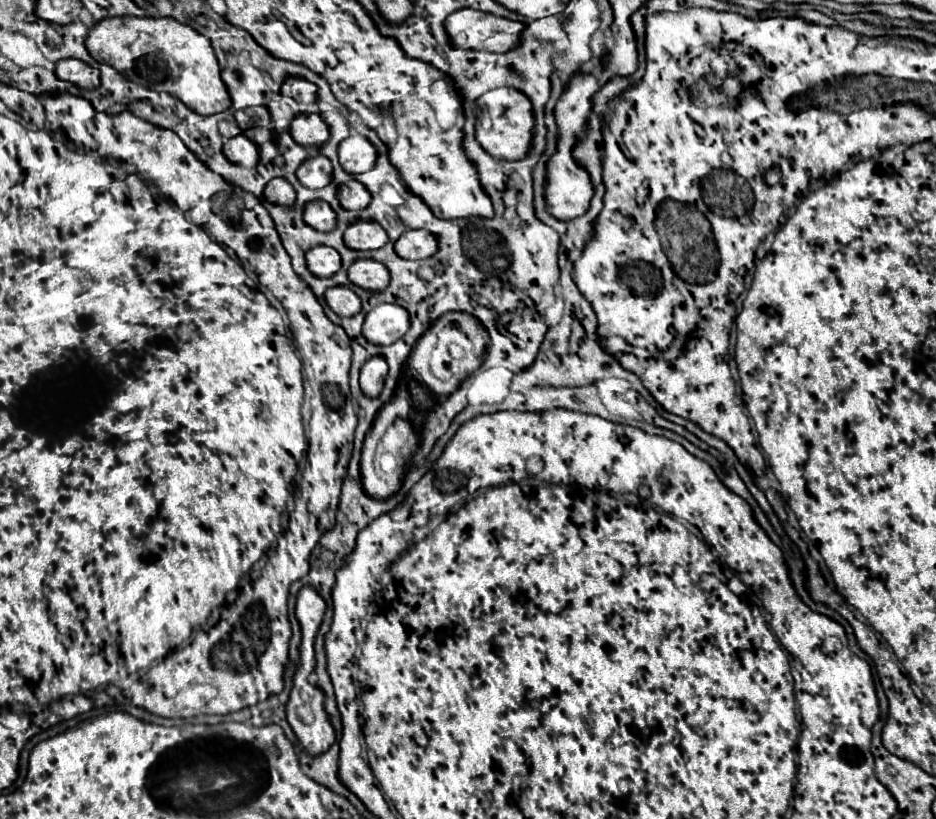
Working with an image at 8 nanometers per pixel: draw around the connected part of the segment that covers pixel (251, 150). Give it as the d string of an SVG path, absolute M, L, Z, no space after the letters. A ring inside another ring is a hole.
M243 134L235 136L235 138L229 138L225 144L223 144L223 156L231 162L231 164L237 164L237 166L257 166L259 162L259 150L257 146L245 138Z

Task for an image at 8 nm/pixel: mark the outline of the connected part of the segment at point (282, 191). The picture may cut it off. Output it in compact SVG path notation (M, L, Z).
M273 178L265 190L263 196L267 202L271 204L279 204L279 206L291 206L295 202L295 190L291 188L291 184L283 178Z

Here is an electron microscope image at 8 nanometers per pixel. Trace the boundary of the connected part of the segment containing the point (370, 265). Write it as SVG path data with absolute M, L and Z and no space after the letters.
M355 260L347 270L347 278L355 286L371 292L381 292L389 286L387 268L375 260Z

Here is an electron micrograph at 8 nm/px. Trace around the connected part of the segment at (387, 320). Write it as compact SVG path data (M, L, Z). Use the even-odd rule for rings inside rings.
M379 304L365 316L363 336L369 344L389 346L409 330L407 310L397 304Z

